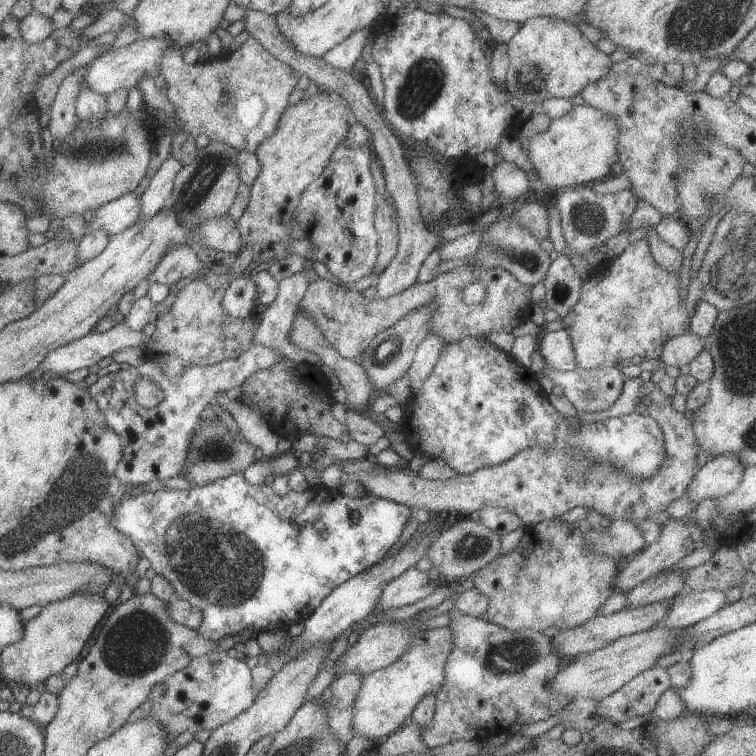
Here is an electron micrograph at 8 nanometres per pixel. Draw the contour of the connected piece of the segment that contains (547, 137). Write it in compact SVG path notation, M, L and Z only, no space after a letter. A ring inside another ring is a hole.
M588 104L574 105L566 114L552 119L543 133L533 135L528 140L528 158L535 166L542 182L551 188L553 194L556 194L566 187L586 185L594 180L600 182L612 176L612 164L618 161L618 137L619 124L612 115L603 113Z

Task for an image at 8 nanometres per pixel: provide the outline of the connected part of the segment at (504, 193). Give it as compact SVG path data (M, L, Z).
M503 161L491 172L498 193L497 204L508 205L518 201L530 189L526 172L516 164Z

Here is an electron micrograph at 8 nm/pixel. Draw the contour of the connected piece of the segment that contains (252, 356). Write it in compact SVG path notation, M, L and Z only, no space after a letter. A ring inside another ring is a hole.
M254 345L235 359L226 359L207 367L187 368L177 379L166 376L161 367L148 358L138 367L118 370L100 377L91 386L86 386L90 396L105 414L107 423L121 436L123 457L115 470L124 486L144 486L149 482L165 481L183 474L185 462L193 451L191 441L200 425L200 414L207 404L215 402L218 392L236 393L243 382L255 372L277 365L285 356L272 347ZM138 377L148 377L164 392L158 406L147 409L138 404L134 385Z

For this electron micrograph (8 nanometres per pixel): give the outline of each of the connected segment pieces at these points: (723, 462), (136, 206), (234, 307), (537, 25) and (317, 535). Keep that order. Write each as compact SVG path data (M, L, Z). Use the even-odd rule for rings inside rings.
M724 453L700 467L687 494L694 502L719 498L739 487L745 473L745 464L736 453Z
M126 193L96 209L96 217L87 224L87 233L106 229L110 236L130 228L139 220L141 198L136 193Z
M252 276L240 277L228 285L223 298L223 307L230 316L243 319L252 313L258 304L257 286Z
M554 17L526 20L507 45L509 67L506 86L518 100L525 103L541 103L552 97L569 99L579 94L587 84L596 82L606 75L613 64L610 55L600 51L571 21Z
M234 473L201 487L186 485L182 491L162 489L160 491L144 491L139 495L130 494L116 505L112 520L113 525L120 532L132 539L138 552L150 561L156 574L163 576L172 584L176 598L187 600L192 606L202 611L203 621L196 631L207 639L217 641L224 637L240 635L246 629L253 629L256 633L276 629L288 631L293 624L306 620L334 588L379 563L388 554L388 550L398 542L402 530L414 513L420 515L416 511L412 512L411 508L403 504L383 499L372 493L358 498L350 498L340 490L334 491L323 485L319 488L309 486L303 492L291 490L288 494L280 496L274 492L270 484L253 485L245 479L243 473ZM352 512L358 512L359 516L356 520L353 519Z

